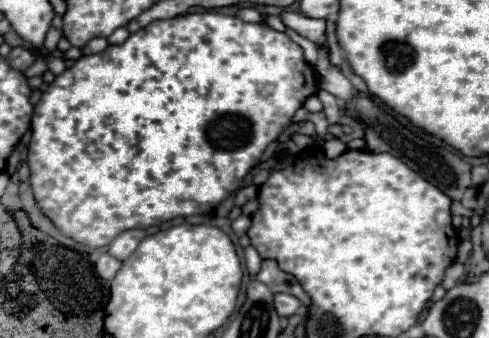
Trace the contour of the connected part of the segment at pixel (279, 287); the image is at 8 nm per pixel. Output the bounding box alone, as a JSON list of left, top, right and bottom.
[257,260,309,306]

